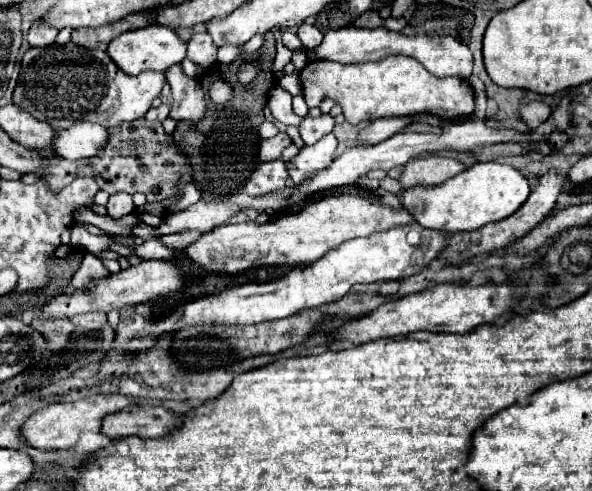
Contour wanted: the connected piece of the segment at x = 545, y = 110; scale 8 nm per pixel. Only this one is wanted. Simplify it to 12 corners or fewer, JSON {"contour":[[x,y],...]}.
{"contour":[[542,101],[522,105],[522,119],[530,129],[544,123],[552,109]]}

